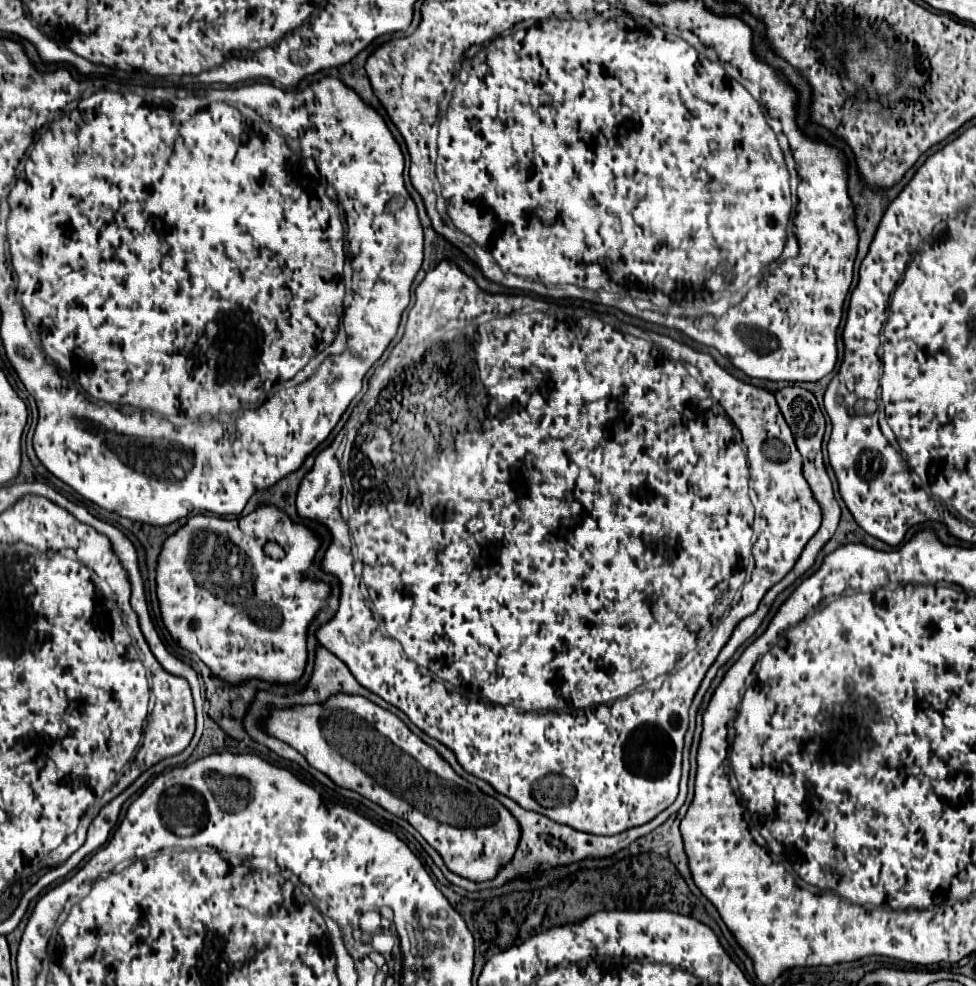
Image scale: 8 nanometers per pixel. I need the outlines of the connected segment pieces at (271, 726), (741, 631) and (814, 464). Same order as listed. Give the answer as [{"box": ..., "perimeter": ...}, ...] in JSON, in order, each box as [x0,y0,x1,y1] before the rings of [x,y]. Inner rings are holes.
[{"box":[266,695,520,881],"perimeter":[[[336,695],[324,705],[292,707],[274,711],[266,725],[268,733],[284,739],[288,745],[298,749],[306,761],[328,775],[336,785],[358,791],[366,799],[378,803],[396,817],[406,819],[444,859],[446,867],[466,879],[486,881],[492,879],[500,865],[512,859],[516,839],[520,839],[520,827],[510,811],[500,805],[494,797],[482,793],[476,785],[464,781],[452,771],[452,767],[420,737],[416,737],[396,715],[358,695]],[[388,741],[392,741],[408,757],[388,757]]]},{"box":[700,571,796,697],"perimeter":[[[796,571],[794,573],[790,573],[786,579],[782,579],[778,585],[774,585],[766,595],[764,595],[764,599],[762,599],[762,603],[760,603],[760,607],[758,607],[758,611],[754,613],[754,615],[750,615],[748,619],[742,619],[738,625],[736,625],[736,631],[732,633],[732,639],[726,643],[726,647],[720,651],[720,655],[718,655],[718,659],[716,659],[716,663],[710,667],[710,671],[708,671],[708,675],[706,675],[706,679],[704,679],[704,683],[702,683],[702,689],[700,689],[700,697],[702,697],[702,693],[706,693],[706,689],[708,689],[708,685],[712,683],[712,679],[716,677],[716,671],[736,653],[736,649],[742,645],[742,643],[746,643],[754,633],[756,633],[756,629],[762,625],[762,621],[764,621],[764,617],[768,615],[768,611],[770,611],[770,607],[772,607],[772,603],[774,603],[774,599],[796,579],[794,577],[796,575]]]},{"box":[776,387,840,577],"perimeter":[[[786,387],[786,389],[776,391],[776,401],[778,401],[778,407],[782,409],[782,415],[784,415],[786,423],[790,425],[790,429],[792,429],[792,433],[796,437],[796,447],[798,447],[798,451],[802,455],[802,463],[804,463],[804,467],[802,467],[804,479],[808,481],[808,485],[812,489],[812,495],[814,495],[814,499],[818,501],[818,505],[822,509],[822,525],[816,531],[816,535],[808,541],[808,545],[804,547],[804,553],[800,555],[800,559],[796,561],[798,577],[802,577],[814,565],[820,549],[832,539],[832,535],[834,535],[834,531],[838,527],[838,521],[840,521],[840,507],[838,507],[836,499],[834,499],[832,483],[830,483],[830,477],[828,477],[828,473],[824,469],[824,461],[822,461],[820,443],[822,443],[822,435],[824,435],[824,425],[826,423],[824,423],[824,415],[822,415],[822,411],[818,407],[816,397],[810,391],[802,389],[802,387]]]}]

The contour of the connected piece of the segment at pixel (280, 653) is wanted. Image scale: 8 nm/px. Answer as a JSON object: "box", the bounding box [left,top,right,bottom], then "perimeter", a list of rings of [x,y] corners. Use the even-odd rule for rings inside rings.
{"box":[156,505,330,687],"perimeter":[[[260,505],[256,507],[250,515],[246,517],[238,517],[238,519],[224,519],[224,517],[208,517],[208,515],[196,515],[192,519],[188,519],[186,529],[178,529],[174,535],[170,535],[164,543],[162,543],[162,551],[158,555],[158,563],[156,563],[156,595],[158,595],[158,603],[160,603],[160,611],[162,611],[162,621],[166,625],[166,629],[170,631],[172,639],[178,643],[178,647],[198,655],[198,659],[202,663],[208,665],[208,669],[220,679],[230,683],[232,687],[244,685],[246,681],[258,679],[258,681],[266,681],[270,685],[290,685],[296,683],[306,669],[308,663],[308,647],[306,647],[306,635],[308,635],[308,627],[310,623],[316,619],[318,613],[324,611],[324,605],[330,595],[330,583],[326,581],[318,581],[318,579],[308,579],[306,581],[306,573],[310,571],[316,551],[320,549],[322,539],[306,525],[302,523],[294,523],[282,509],[278,509],[276,505]],[[266,541],[276,541],[282,549],[284,549],[284,559],[270,559],[264,555],[262,547]]]}

